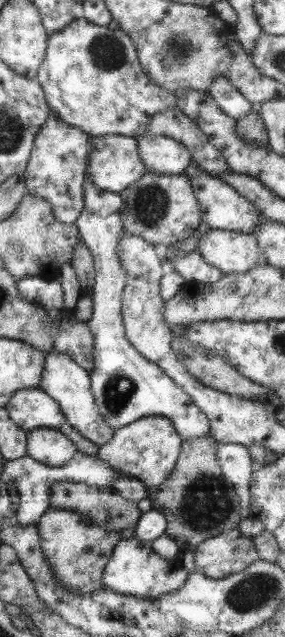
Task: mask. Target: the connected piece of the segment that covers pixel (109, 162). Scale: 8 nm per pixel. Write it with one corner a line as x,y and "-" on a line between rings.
119,134
89,135
89,142
91,151
88,174
93,184
96,184
101,190
107,193
120,194
146,175
147,168
140,157
137,138

